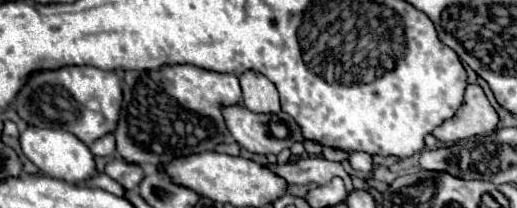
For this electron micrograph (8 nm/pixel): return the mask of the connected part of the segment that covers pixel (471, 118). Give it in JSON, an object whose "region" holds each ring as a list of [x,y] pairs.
{"region":[[[467,85],[465,101],[457,109],[457,115],[443,121],[433,135],[443,143],[457,143],[475,135],[487,135],[497,129],[499,115],[491,107],[481,85]]]}

